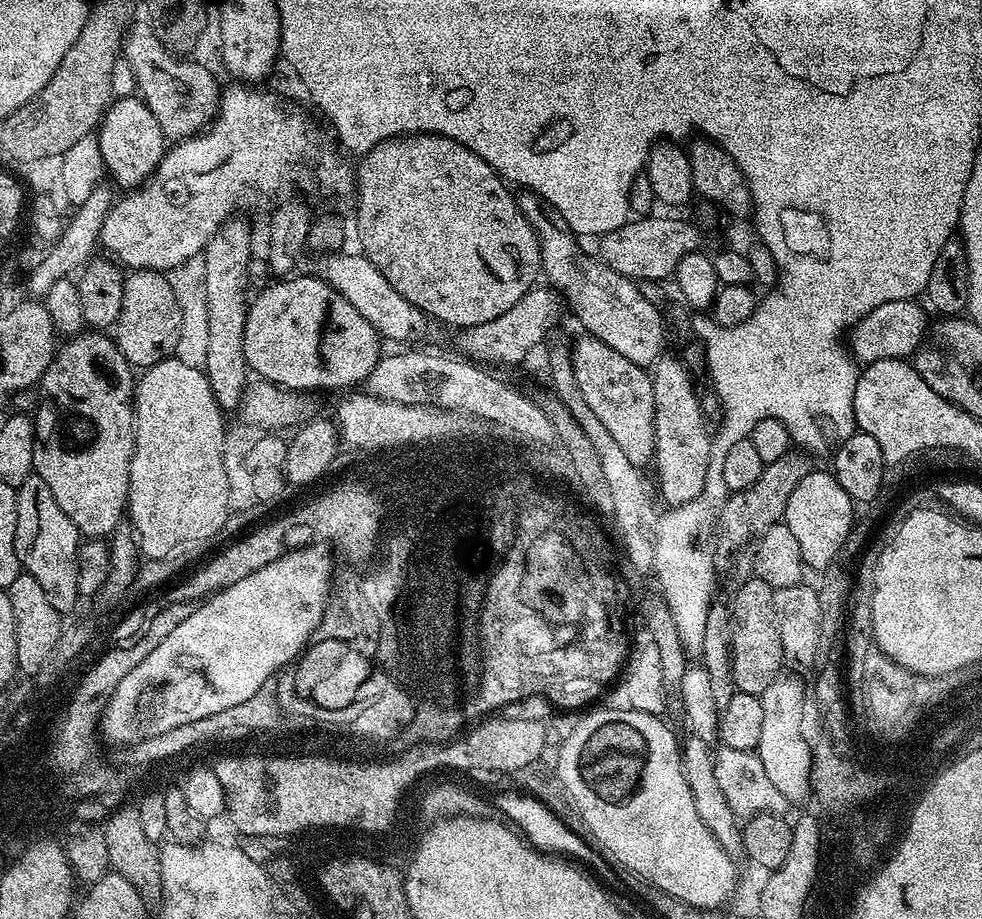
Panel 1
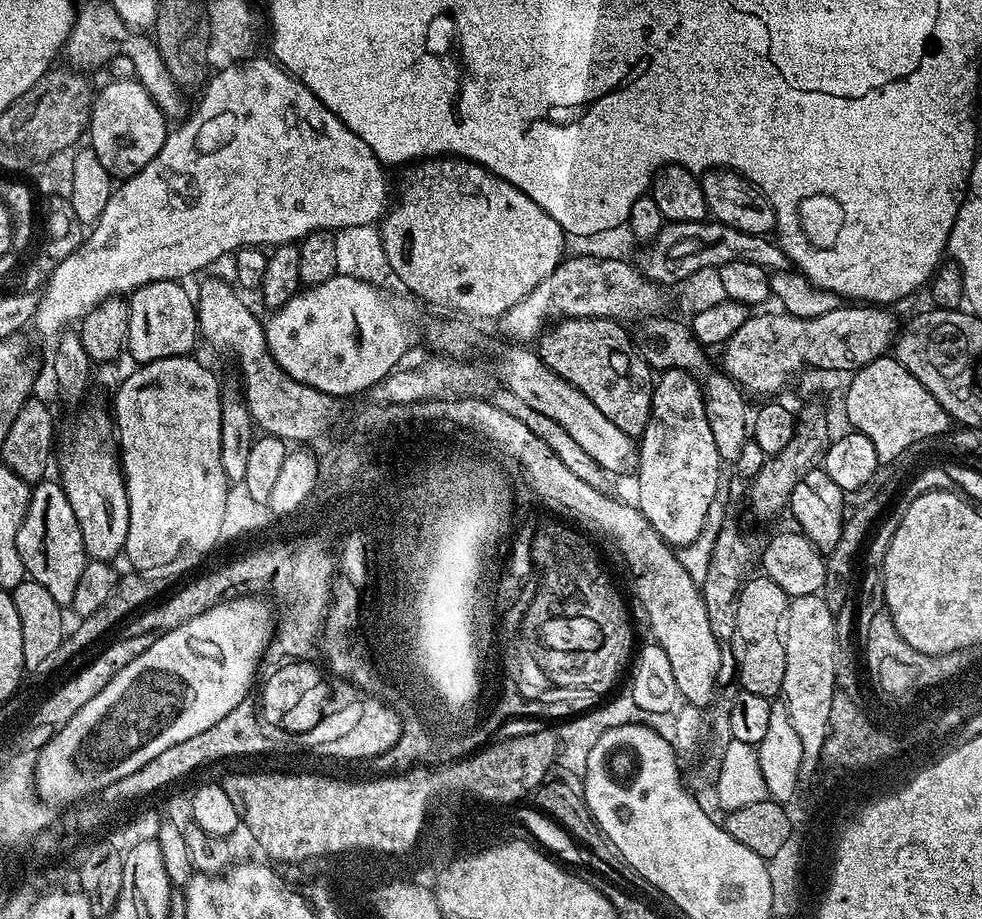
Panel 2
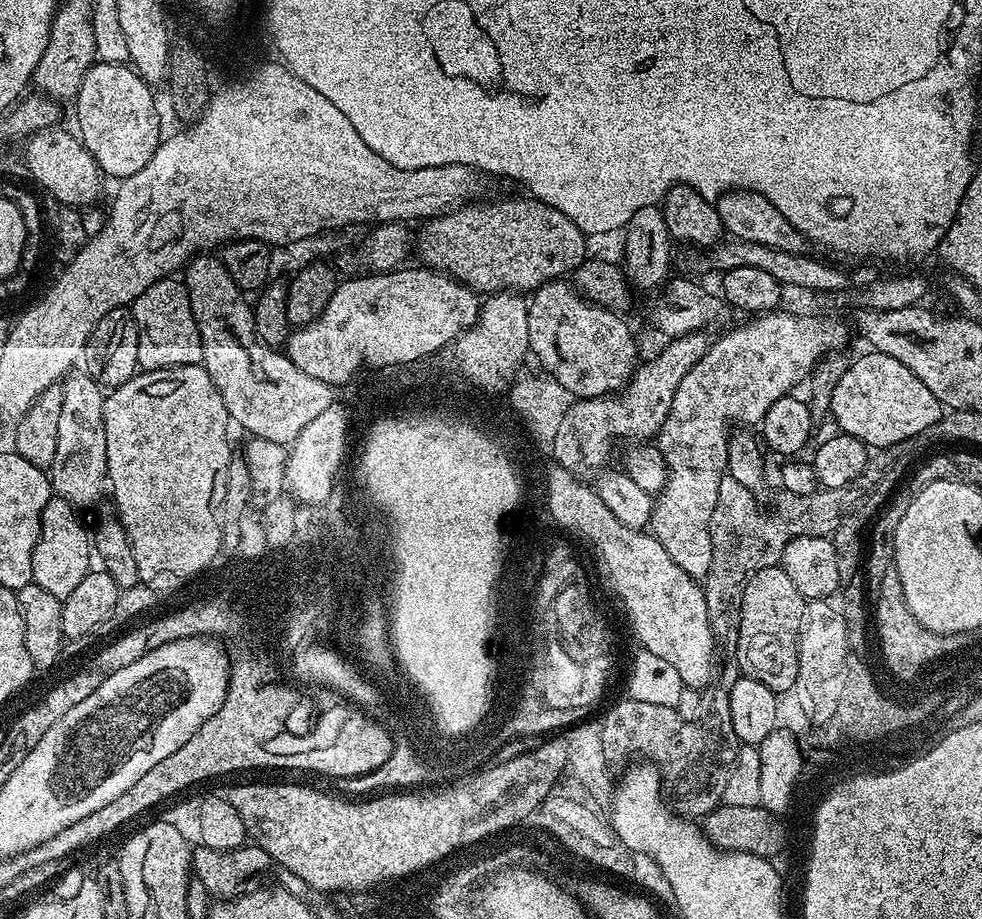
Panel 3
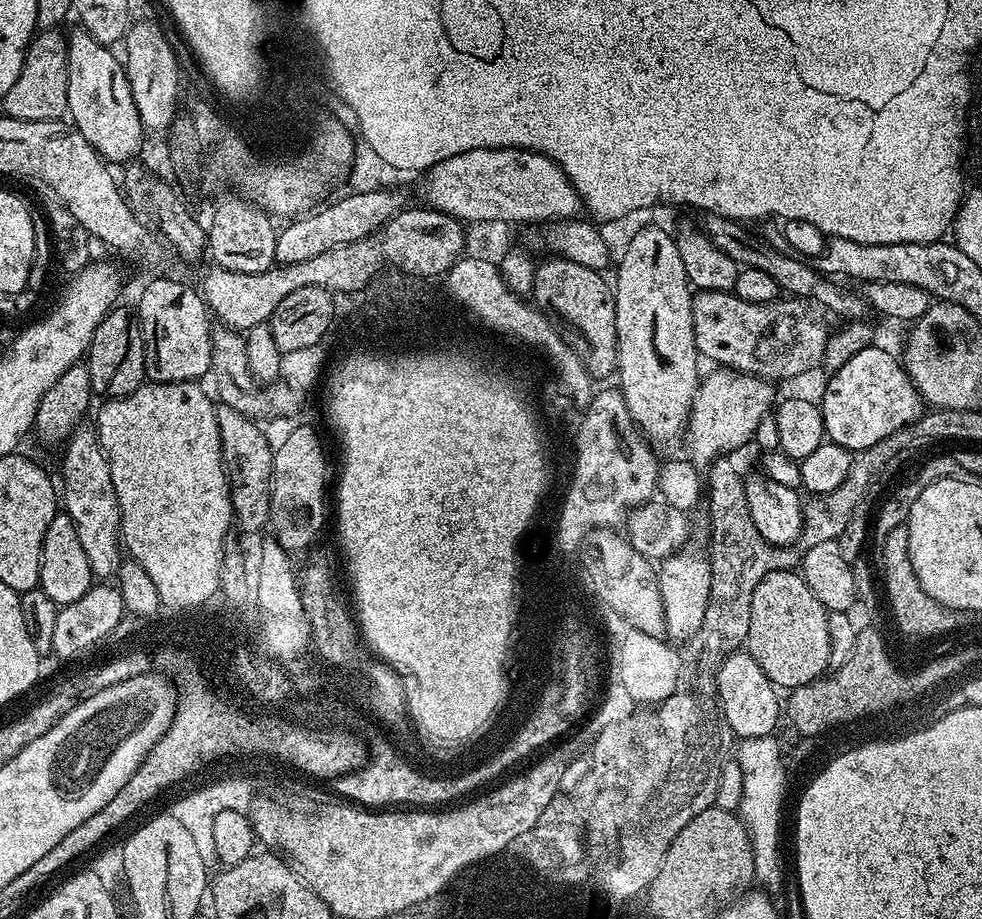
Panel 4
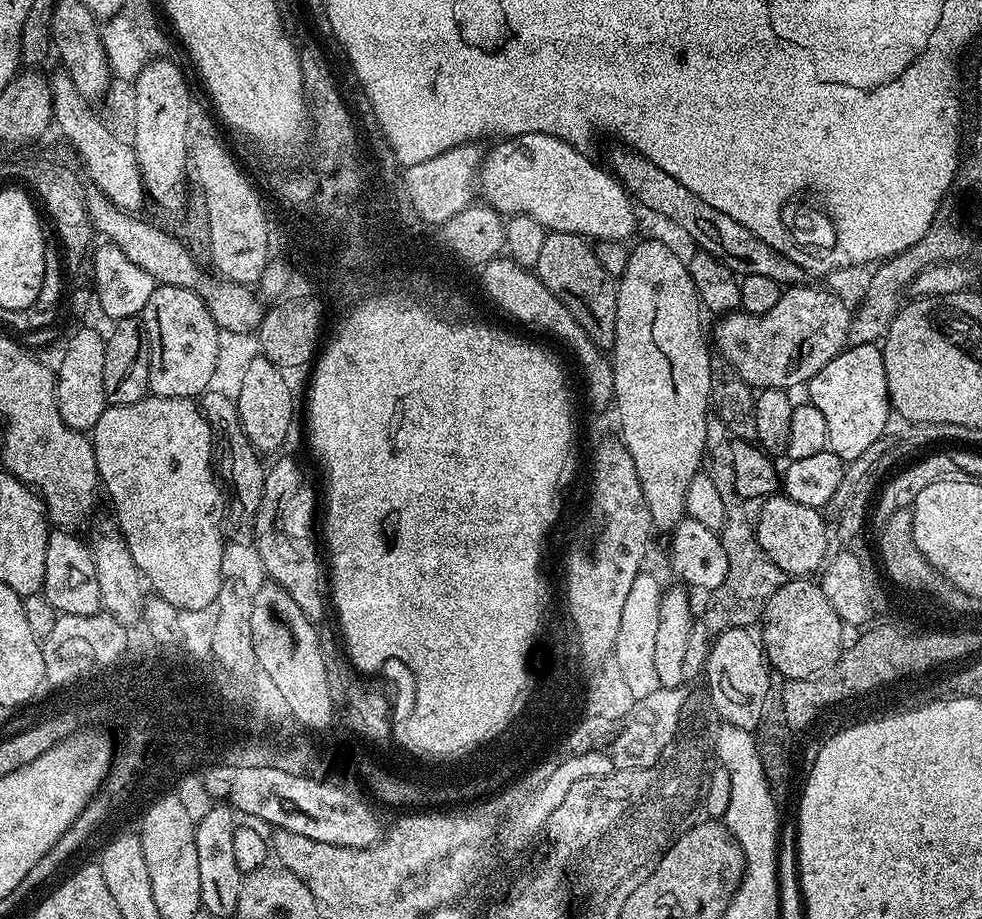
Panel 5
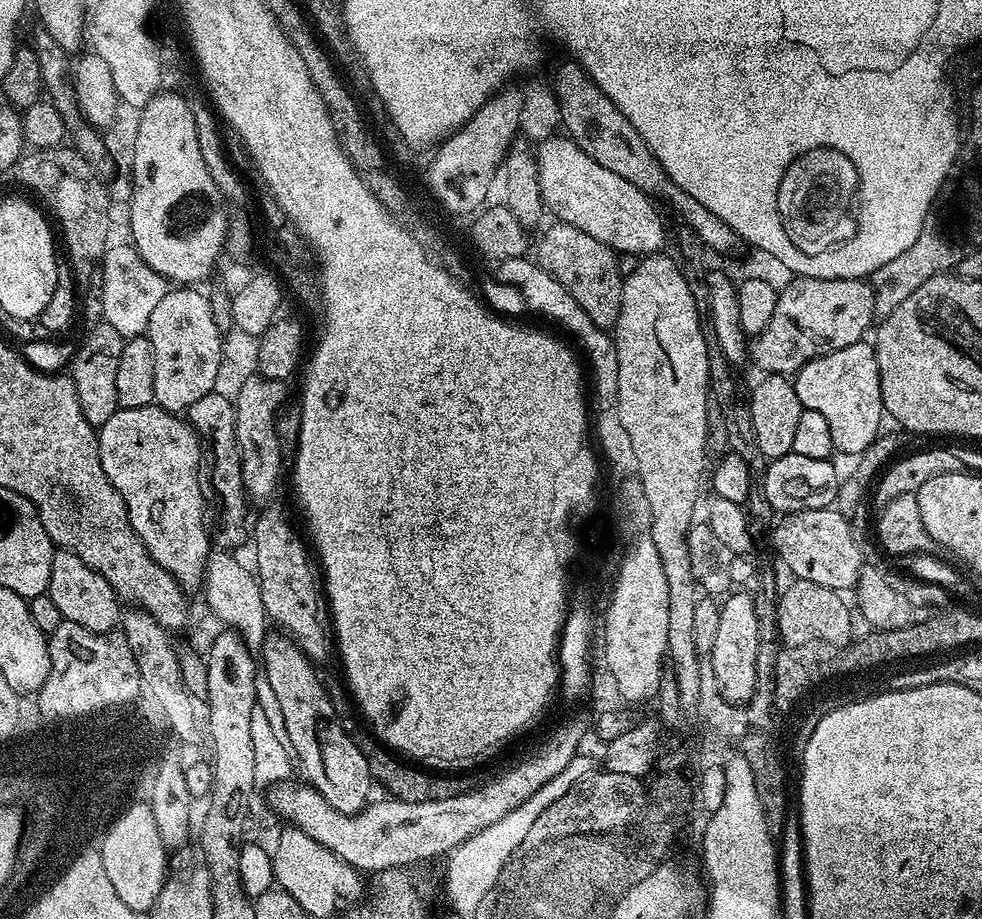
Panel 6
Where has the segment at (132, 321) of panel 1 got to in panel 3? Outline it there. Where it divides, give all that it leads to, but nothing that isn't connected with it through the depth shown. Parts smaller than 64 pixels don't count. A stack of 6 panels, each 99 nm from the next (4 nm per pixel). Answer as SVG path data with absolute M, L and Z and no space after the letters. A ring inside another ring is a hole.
M179 279L154 282L130 305L130 311L138 326L138 365L143 371L201 363L202 338L190 308L190 295Z

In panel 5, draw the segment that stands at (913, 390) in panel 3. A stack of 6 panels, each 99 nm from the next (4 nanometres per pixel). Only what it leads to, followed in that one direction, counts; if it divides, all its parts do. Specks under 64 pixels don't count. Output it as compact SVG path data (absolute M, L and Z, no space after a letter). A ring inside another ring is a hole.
M854 344L845 347L833 360L826 362L814 378L810 378L806 385L807 399L826 417L828 431L828 448L838 454L838 458L850 462L858 458L874 442L889 431L888 416L893 415L892 406L888 400L888 386L886 384L886 366L883 351L876 344Z

